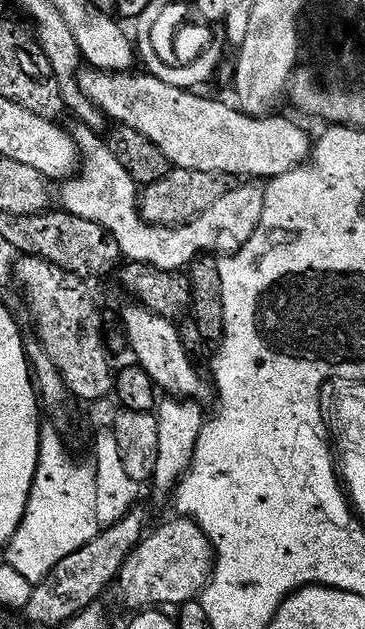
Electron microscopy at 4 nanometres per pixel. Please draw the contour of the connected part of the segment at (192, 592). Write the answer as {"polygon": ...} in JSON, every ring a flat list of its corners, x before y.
{"polygon":[[186,516,168,520,144,534,125,558,116,577,123,602,132,607,148,608,162,602,183,604,195,599,208,584,215,564,215,552,207,534]]}

